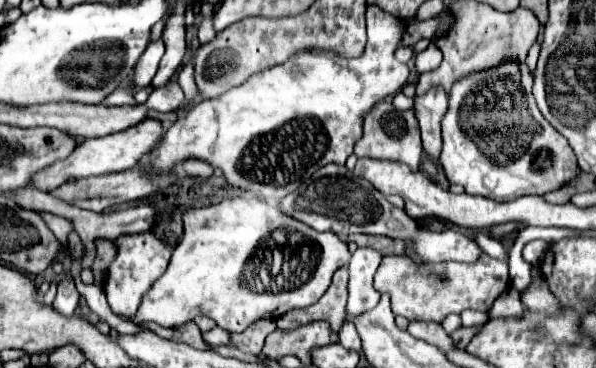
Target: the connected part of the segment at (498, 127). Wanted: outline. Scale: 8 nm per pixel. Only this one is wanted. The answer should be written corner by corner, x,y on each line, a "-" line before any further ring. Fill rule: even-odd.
515,58
503,60
493,68
463,76
453,84
449,92
449,108
441,122
443,150
439,156
439,164
443,166
445,176
451,184
461,184
467,194
479,194
497,202
507,202
525,194
547,194
579,174
579,166
573,150
569,148
569,142
543,118
535,104
531,86
533,74
529,66

